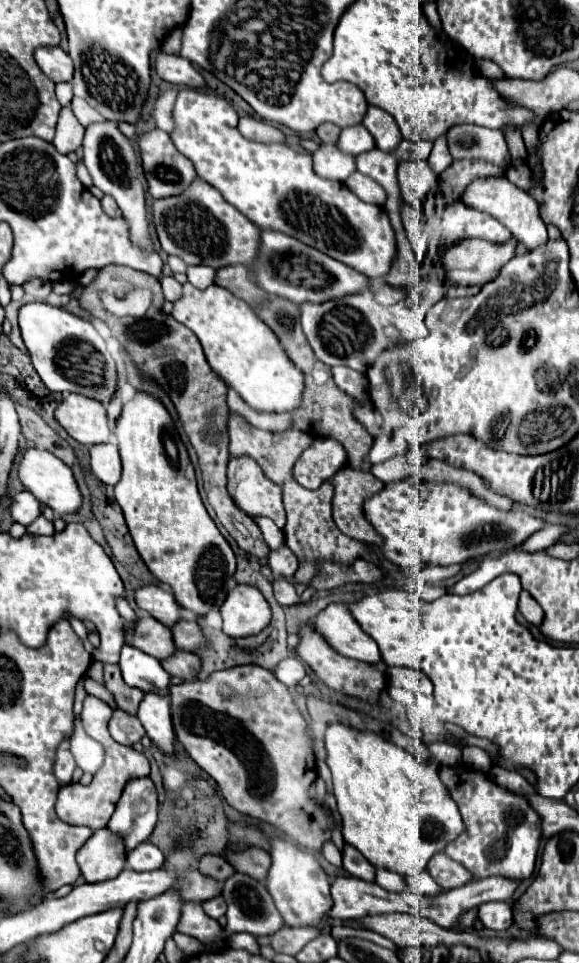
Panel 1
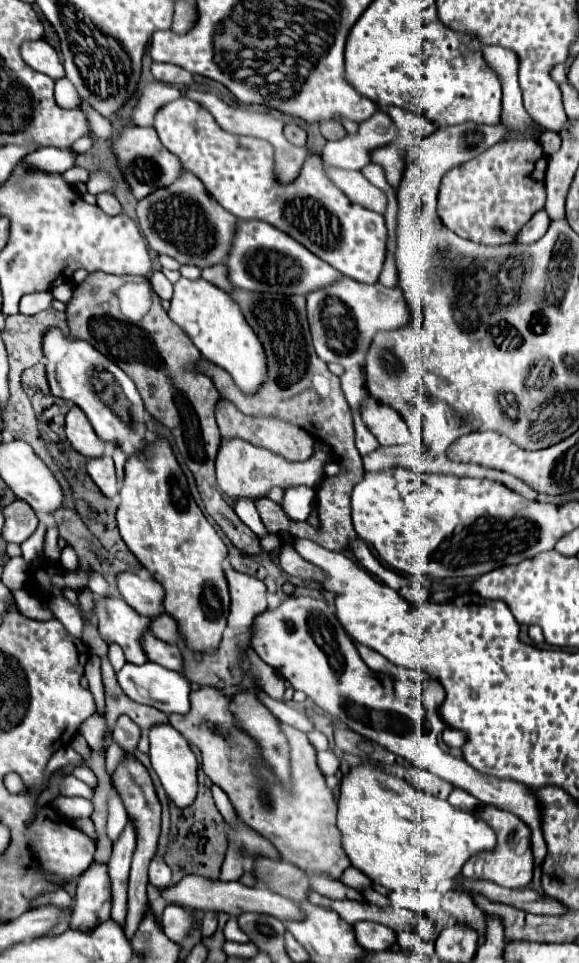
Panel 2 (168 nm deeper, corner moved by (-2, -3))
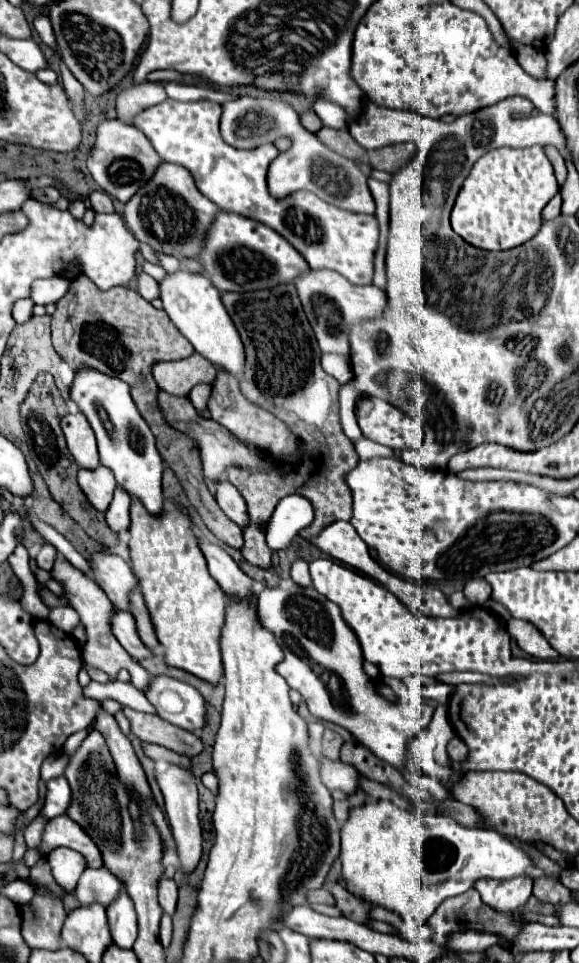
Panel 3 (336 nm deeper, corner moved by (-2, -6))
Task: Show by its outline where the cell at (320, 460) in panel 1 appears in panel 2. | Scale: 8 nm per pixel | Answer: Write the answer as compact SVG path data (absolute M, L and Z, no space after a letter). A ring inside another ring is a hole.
M222 438L220 452L216 456L216 482L220 492L224 492L228 498L262 498L272 486L290 488L306 484L310 488L316 488L324 476L322 466L330 462L328 448L324 444L316 444L316 450L310 460L306 462L288 462L280 454L274 454L270 450L264 450L260 446L254 446L246 440L238 438Z

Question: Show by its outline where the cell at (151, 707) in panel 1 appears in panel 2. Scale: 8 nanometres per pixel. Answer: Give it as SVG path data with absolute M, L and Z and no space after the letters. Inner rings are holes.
M170 724L154 726L154 728L150 728L148 734L150 734L148 756L150 756L152 768L158 774L168 798L178 808L192 806L194 800L196 800L196 792L198 792L198 760L196 760L196 754L190 750L184 736L180 736L180 732L176 728L172 728Z

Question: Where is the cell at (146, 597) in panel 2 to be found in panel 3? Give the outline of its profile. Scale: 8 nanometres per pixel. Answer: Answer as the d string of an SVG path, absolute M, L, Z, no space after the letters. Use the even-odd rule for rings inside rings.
M112 553L92 555L92 577L108 593L110 601L120 611L130 611L130 593L138 589L138 577L132 567Z

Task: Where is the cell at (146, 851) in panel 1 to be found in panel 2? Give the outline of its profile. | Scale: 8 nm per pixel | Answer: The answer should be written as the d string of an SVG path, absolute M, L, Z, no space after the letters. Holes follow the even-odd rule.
M152 860L150 862L150 882L160 890L160 888L170 888L172 884L172 874L170 868L166 866L166 862L158 862Z

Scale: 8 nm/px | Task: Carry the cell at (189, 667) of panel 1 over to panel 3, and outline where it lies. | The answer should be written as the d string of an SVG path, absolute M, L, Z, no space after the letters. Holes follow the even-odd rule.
M118 611L114 617L112 617L112 631L116 635L116 639L120 641L120 645L136 659L136 661L142 661L142 659L148 659L152 657L154 653L148 651L148 647L142 643L138 631L136 631L136 621L132 617L132 613L128 611Z

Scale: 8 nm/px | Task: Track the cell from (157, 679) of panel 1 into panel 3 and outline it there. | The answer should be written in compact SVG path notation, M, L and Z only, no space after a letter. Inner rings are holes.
M150 675L144 697L156 707L158 717L188 731L200 731L206 725L206 701L188 683L168 675Z

